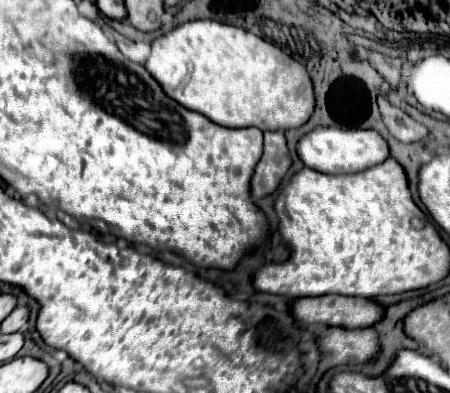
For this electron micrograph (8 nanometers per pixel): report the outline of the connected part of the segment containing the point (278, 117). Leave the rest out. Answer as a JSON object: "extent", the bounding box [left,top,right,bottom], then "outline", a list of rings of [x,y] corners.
{"extent":[143,19,315,131],"outline":[[[191,19],[157,37],[151,43],[151,55],[143,65],[171,99],[221,127],[257,127],[261,131],[293,129],[307,123],[315,105],[311,77],[301,63],[261,37],[213,19]]]}

